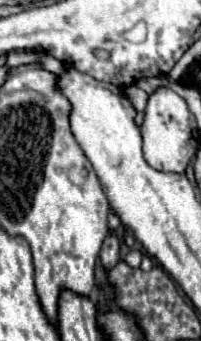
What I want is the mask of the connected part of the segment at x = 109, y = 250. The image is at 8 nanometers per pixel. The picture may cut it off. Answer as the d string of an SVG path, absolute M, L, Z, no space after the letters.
M108 235L104 239L102 251L100 251L100 259L102 259L102 265L106 269L112 269L120 261L120 241L118 241L116 235Z

